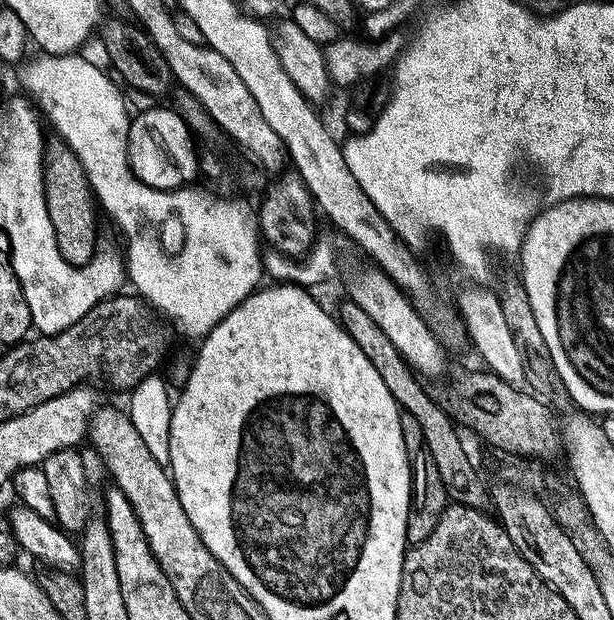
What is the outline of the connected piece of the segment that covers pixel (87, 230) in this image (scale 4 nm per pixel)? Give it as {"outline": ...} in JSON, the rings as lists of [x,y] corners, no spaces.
{"outline":[[[60,146],[54,151],[52,148],[47,157],[45,180],[48,213],[55,229],[60,256],[69,266],[85,267],[97,255],[100,246],[99,209],[81,159],[68,146]]]}

